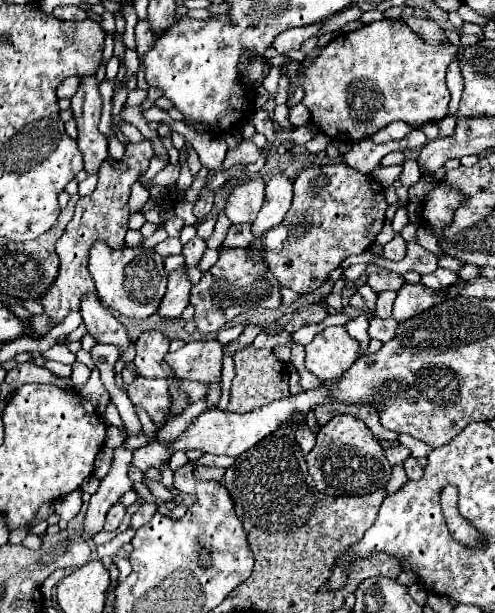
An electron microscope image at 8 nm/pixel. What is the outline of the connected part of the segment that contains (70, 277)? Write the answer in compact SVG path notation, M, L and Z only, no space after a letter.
M148 140L140 144L128 144L126 154L122 162L128 164L126 172L118 172L108 162L104 162L98 170L98 186L90 196L82 196L76 202L74 218L68 222L62 238L56 242L56 254L60 258L58 276L52 282L52 286L38 298L38 302L44 306L44 312L40 316L30 316L26 322L32 326L32 338L40 338L46 332L50 332L54 326L58 326L70 312L80 310L80 302L84 294L96 292L92 276L88 274L88 252L94 242L108 242L112 248L124 246L124 234L128 230L128 196L130 186L136 182L136 176L140 170L146 170L150 164L150 158L154 156L152 144Z

